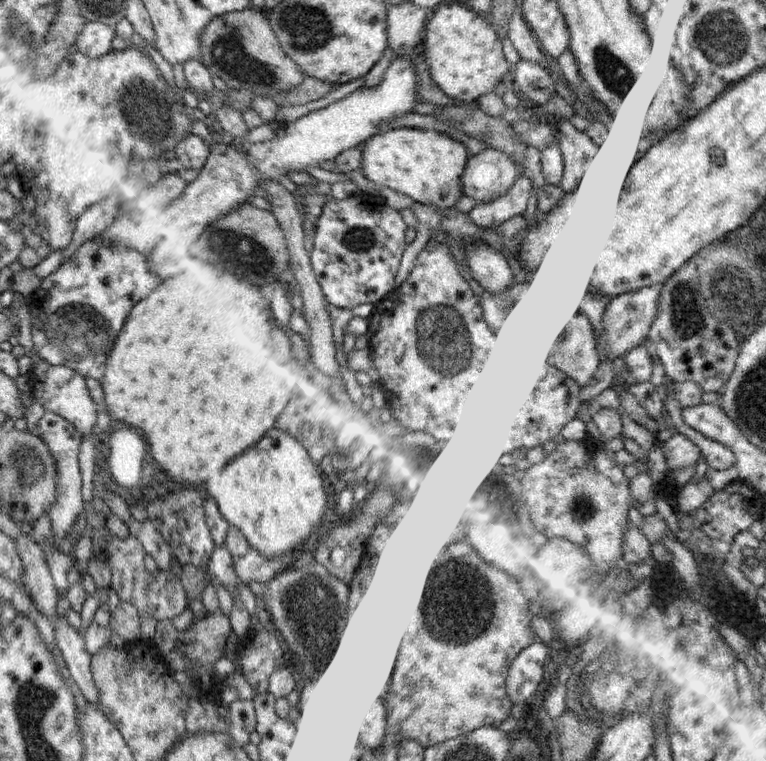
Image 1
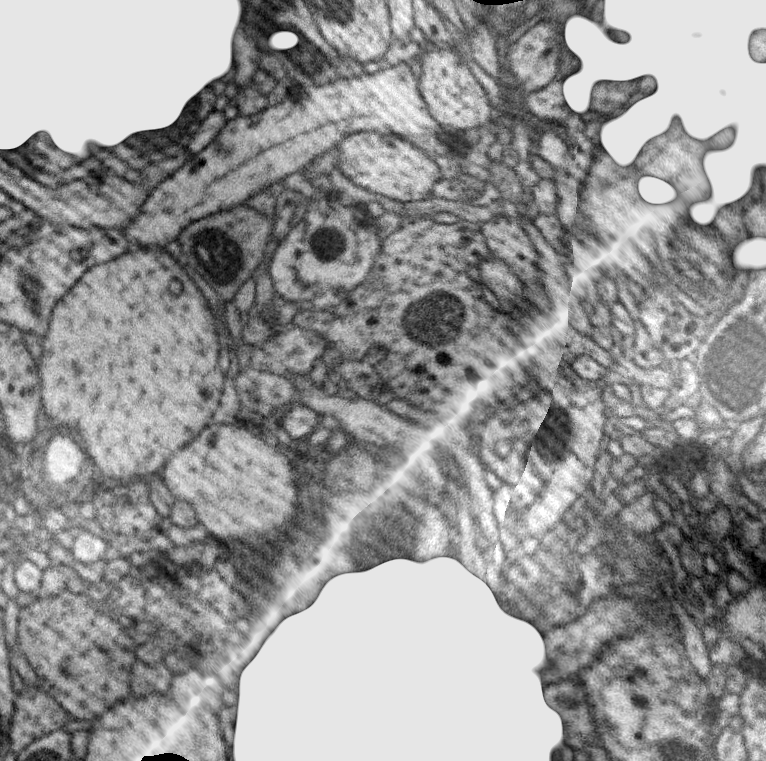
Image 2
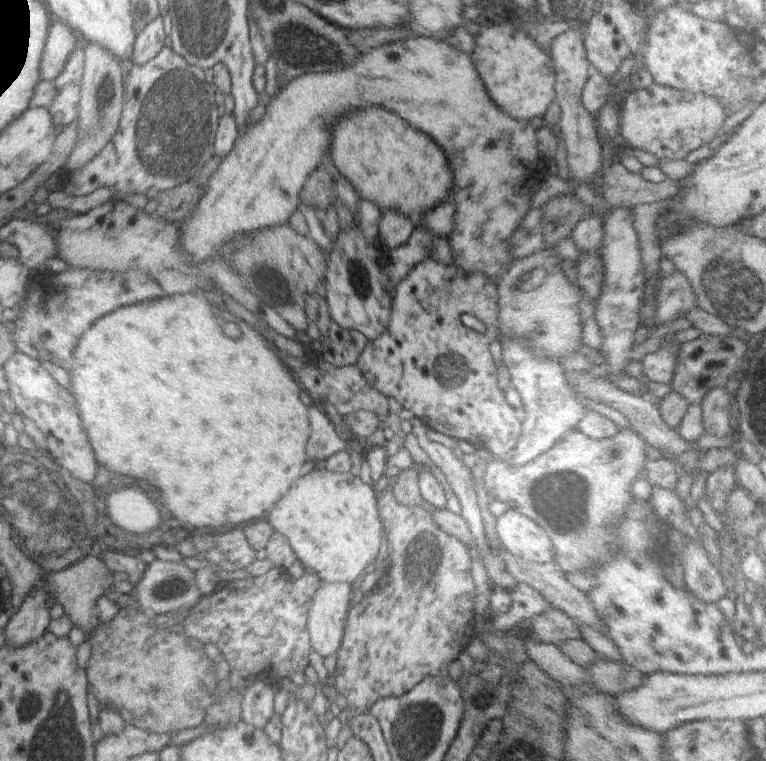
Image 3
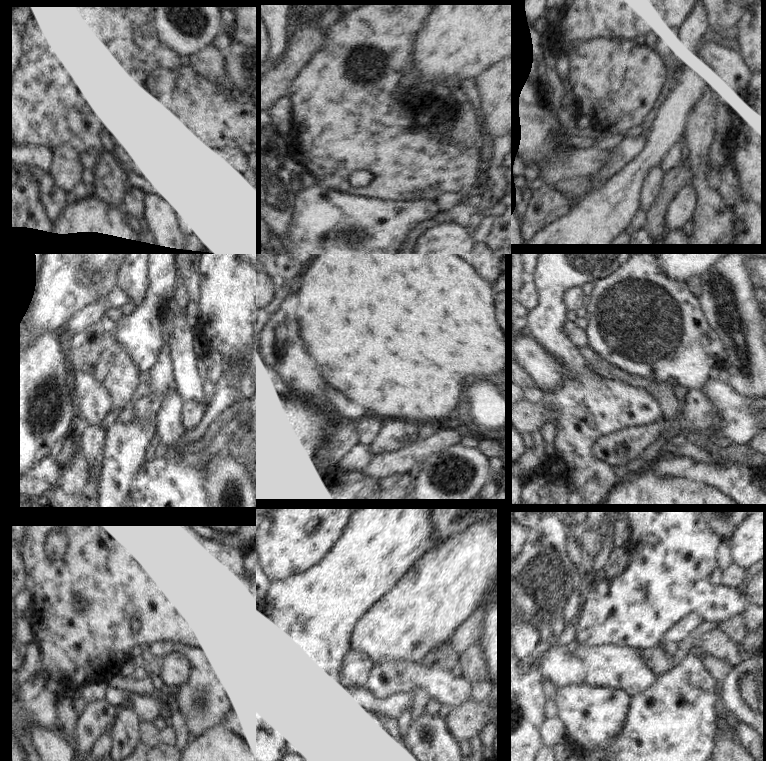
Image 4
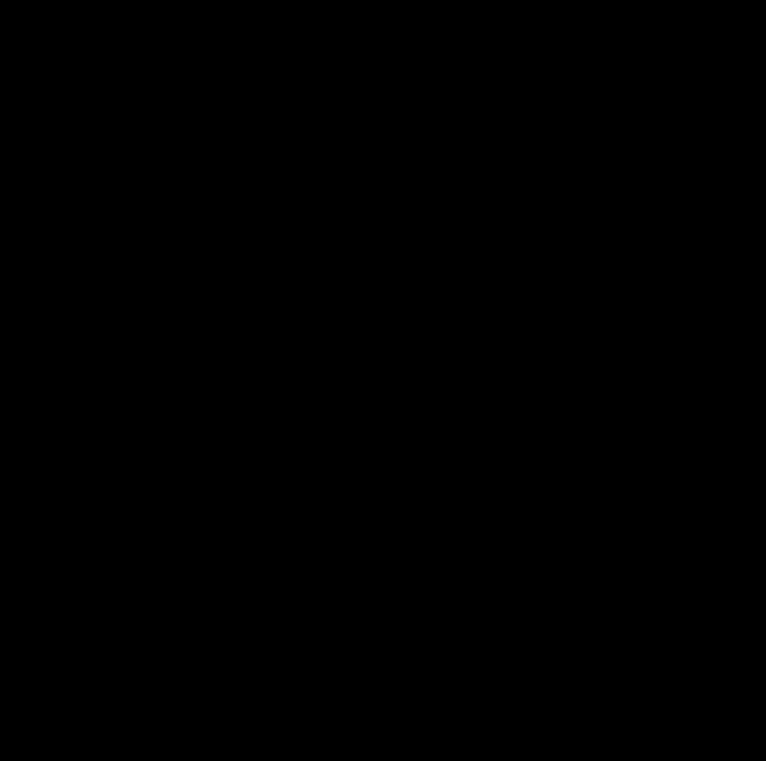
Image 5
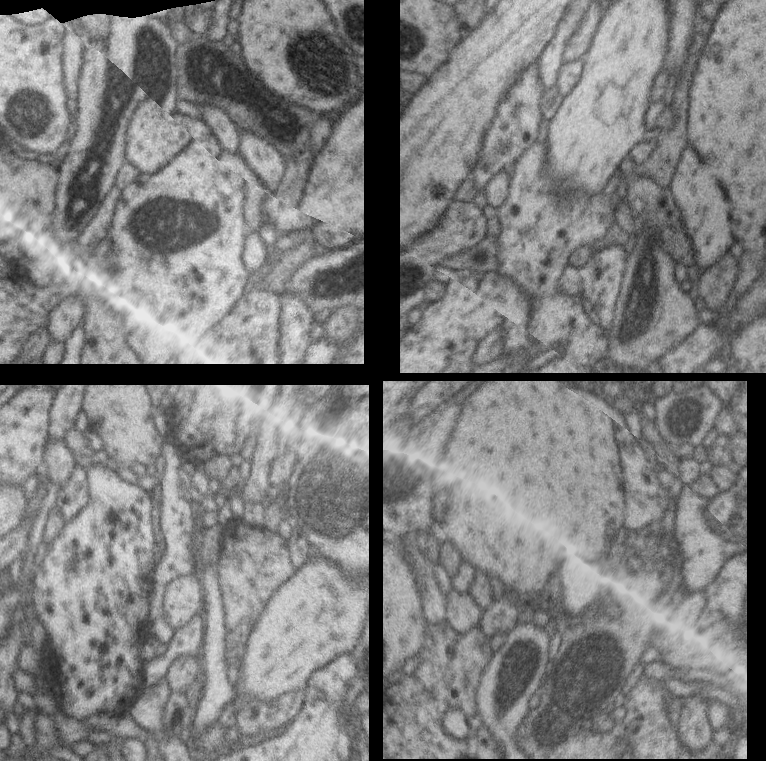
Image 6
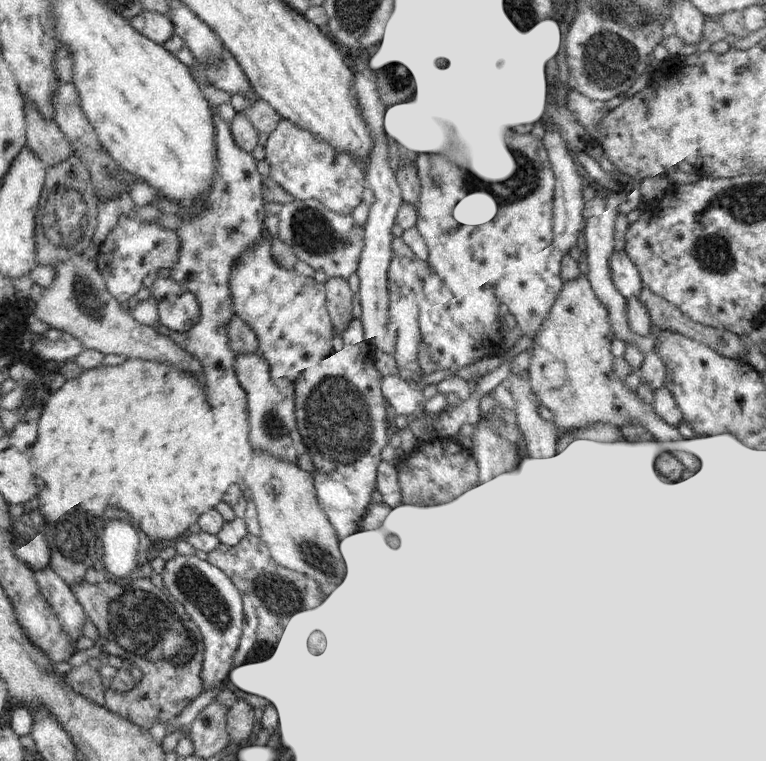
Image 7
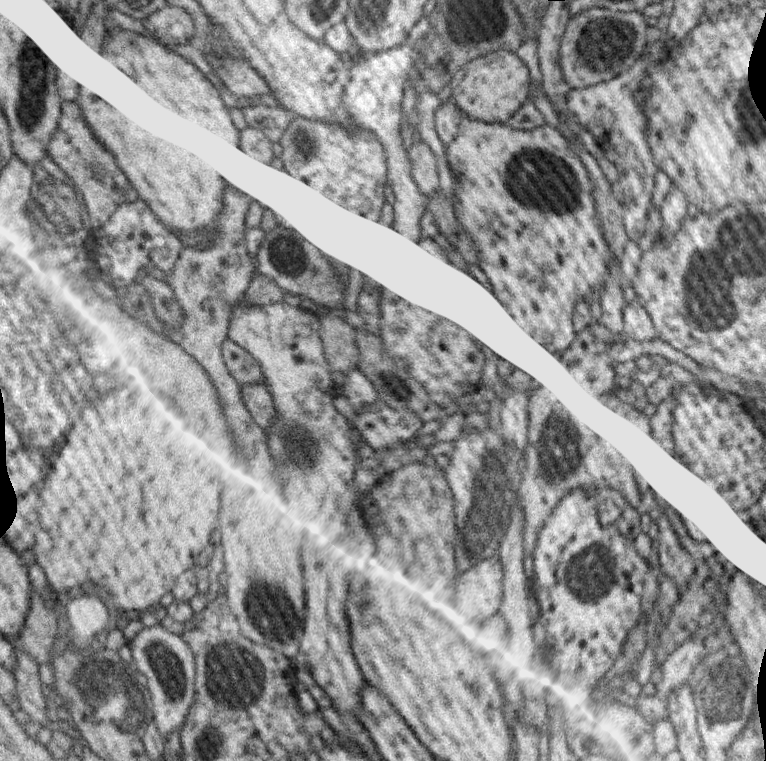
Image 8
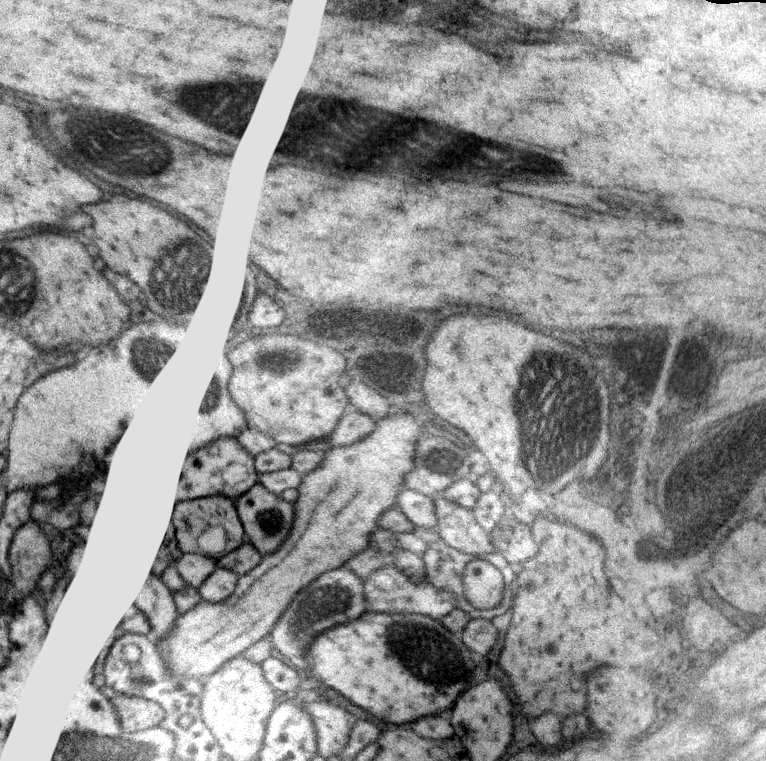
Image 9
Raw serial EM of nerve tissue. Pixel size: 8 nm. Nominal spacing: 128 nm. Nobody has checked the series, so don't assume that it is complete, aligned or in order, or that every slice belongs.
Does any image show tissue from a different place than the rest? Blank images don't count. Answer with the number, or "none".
9

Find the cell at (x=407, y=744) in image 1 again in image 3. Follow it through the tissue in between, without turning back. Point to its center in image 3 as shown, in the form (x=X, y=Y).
(x=368, y=729)

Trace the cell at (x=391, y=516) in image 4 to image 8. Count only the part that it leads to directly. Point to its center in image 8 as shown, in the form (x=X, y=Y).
(x=525, y=205)

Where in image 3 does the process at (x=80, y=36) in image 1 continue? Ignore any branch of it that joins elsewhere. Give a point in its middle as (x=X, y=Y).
(x=152, y=41)

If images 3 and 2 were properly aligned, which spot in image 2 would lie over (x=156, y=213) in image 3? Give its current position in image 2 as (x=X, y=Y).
(x=134, y=187)

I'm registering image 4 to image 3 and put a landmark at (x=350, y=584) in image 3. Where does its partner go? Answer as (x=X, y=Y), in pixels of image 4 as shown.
(x=481, y=75)

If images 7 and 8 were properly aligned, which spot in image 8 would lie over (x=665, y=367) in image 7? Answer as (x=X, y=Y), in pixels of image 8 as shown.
(x=665, y=400)

